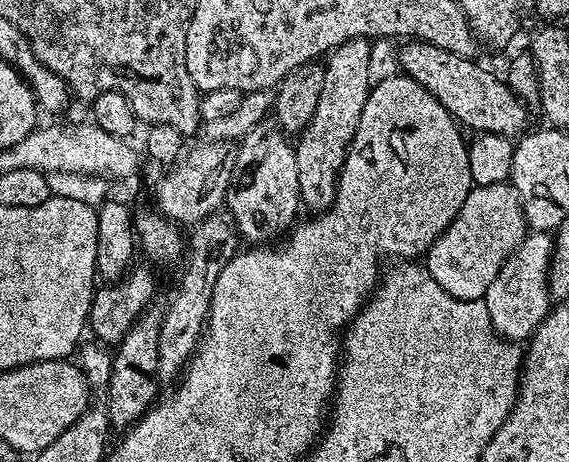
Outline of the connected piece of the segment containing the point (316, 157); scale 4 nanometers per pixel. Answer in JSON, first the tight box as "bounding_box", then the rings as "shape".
{"bounding_box":[295,36,371,214],"shape":[[[357,36],[354,40],[348,40],[334,48],[332,52],[328,53],[327,59],[324,61],[325,73],[323,74],[323,90],[319,90],[319,102],[315,105],[315,114],[311,114],[311,120],[307,122],[307,126],[302,130],[295,140],[295,151],[297,153],[297,165],[299,166],[299,194],[301,195],[301,203],[306,209],[310,208],[310,213],[320,214],[326,212],[331,205],[333,199],[337,197],[337,180],[341,177],[341,167],[345,161],[346,154],[349,153],[349,144],[355,138],[355,130],[359,126],[359,118],[363,114],[363,106],[369,97],[369,90],[371,87],[371,77],[369,75],[369,61],[371,53],[369,53],[370,41],[364,36]]]}

